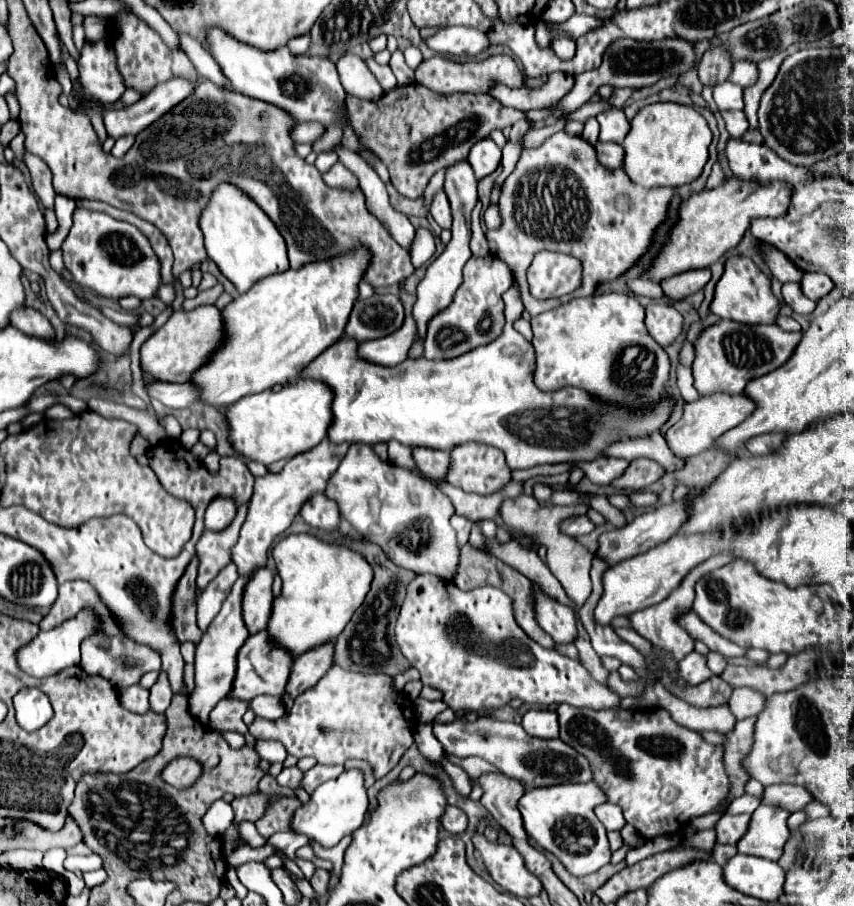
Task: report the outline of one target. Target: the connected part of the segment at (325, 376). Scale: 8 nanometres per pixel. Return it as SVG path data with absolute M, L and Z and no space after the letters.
M515 280L502 297L505 303L506 323L501 337L497 337L495 341L487 345L471 349L469 353L463 353L461 357L455 357L451 361L425 361L425 357L419 357L417 361L407 359L395 367L369 365L369 361L361 361L361 357L357 357L359 341L353 341L351 337L343 337L337 343L333 343L333 347L325 349L315 361L311 361L301 371L299 377L321 381L333 391L333 401L331 401L333 419L327 431L329 441L333 443L363 441L363 443L375 445L379 441L397 439L399 443L405 443L405 445L413 445L413 447L421 445L421 447L443 449L443 451L453 449L453 445L475 441L475 443L485 443L485 445L493 445L501 449L511 469L531 469L535 465L545 465L545 463L593 461L611 443L645 435L649 431L661 429L667 423L671 415L669 397L663 399L653 411L635 413L633 417L631 411L623 411L619 407L605 405L605 403L601 405L601 401L593 399L591 395L587 395L585 391L577 387L565 387L557 393L539 391L533 383L533 371L535 371L533 345L525 337L521 337L521 333L513 329L514 321L524 310Z

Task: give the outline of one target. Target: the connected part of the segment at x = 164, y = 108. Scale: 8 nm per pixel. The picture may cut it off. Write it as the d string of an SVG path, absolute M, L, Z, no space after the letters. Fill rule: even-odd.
M175 77L161 85L157 85L153 91L143 95L137 103L123 107L123 109L109 109L103 113L103 123L109 133L109 137L119 139L125 135L137 135L145 131L151 123L155 123L161 115L165 115L171 107L181 103L185 97L191 95L193 83L187 79Z

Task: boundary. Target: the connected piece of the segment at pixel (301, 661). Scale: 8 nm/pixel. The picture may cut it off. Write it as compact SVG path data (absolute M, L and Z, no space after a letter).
M333 643L319 645L311 651L303 653L301 657L295 657L289 681L285 685L287 687L285 693L291 699L295 699L305 689L313 687L329 671L331 665L333 665Z

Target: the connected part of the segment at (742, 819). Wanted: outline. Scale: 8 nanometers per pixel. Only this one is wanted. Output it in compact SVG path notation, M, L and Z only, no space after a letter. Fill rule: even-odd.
M725 813L715 825L717 843L737 845L737 841L749 829L749 821L751 821L751 815L729 815L729 813Z

